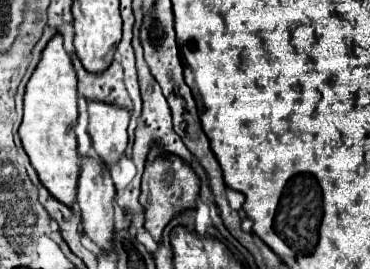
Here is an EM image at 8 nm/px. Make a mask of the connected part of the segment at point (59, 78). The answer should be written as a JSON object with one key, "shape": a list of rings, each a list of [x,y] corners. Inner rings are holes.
{"shape":[[[55,33],[49,43],[45,45],[41,59],[25,87],[25,115],[23,115],[23,123],[19,127],[19,135],[23,141],[25,151],[29,153],[29,159],[35,167],[35,171],[39,173],[41,183],[49,189],[49,193],[53,197],[59,197],[61,203],[65,205],[73,205],[75,201],[75,191],[77,191],[77,177],[79,177],[79,153],[77,153],[77,137],[73,133],[77,125],[77,75],[71,63],[69,53],[63,47],[63,37],[61,33]]]}

